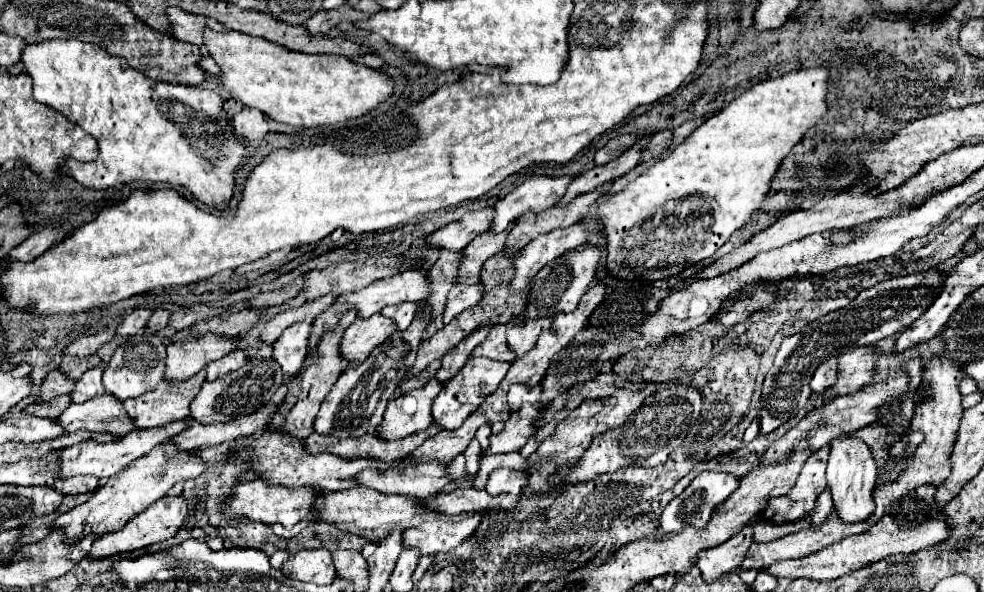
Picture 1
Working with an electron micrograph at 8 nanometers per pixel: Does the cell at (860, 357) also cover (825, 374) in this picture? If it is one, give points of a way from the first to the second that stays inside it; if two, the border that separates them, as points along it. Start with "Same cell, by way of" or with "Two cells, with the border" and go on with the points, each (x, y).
Two cells, with the border (821, 396), (822, 393), (825, 393), (829, 388), (835, 387), (835, 384), (837, 383), (839, 373), (838, 357)

